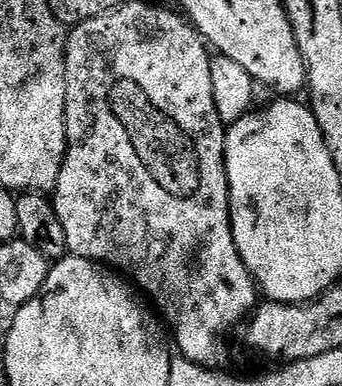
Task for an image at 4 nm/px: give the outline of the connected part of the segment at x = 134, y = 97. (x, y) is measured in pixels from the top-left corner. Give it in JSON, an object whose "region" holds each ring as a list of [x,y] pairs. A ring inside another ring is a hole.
{"region":[[[123,82],[123,84],[115,86],[111,102],[113,102],[115,112],[121,116],[123,124],[129,126],[129,132],[135,140],[135,146],[137,146],[143,162],[151,164],[151,170],[153,170],[155,178],[169,190],[186,190],[188,194],[196,191],[199,184],[199,176],[195,168],[195,164],[197,164],[196,157],[185,153],[177,132],[153,114],[153,110],[145,104],[143,94],[133,84]]]}

